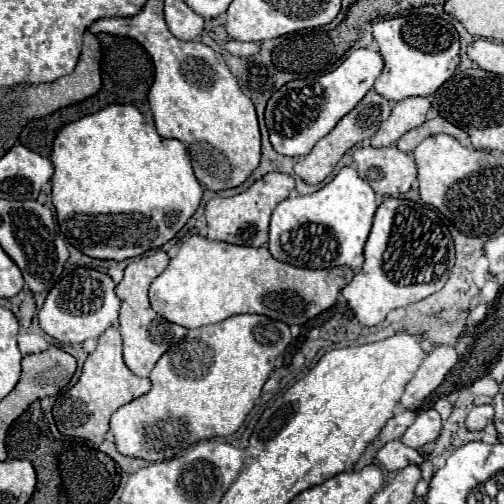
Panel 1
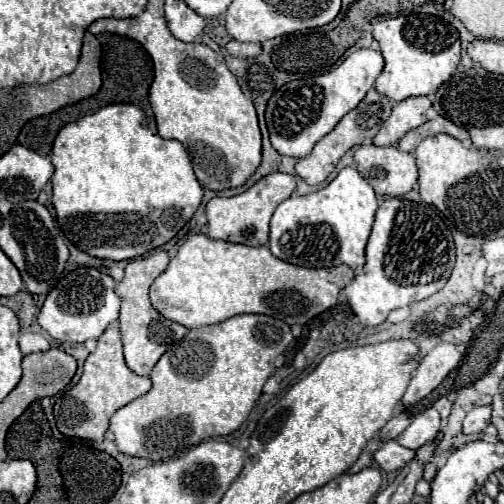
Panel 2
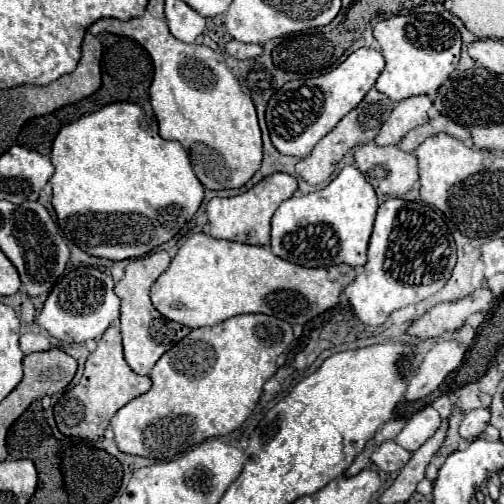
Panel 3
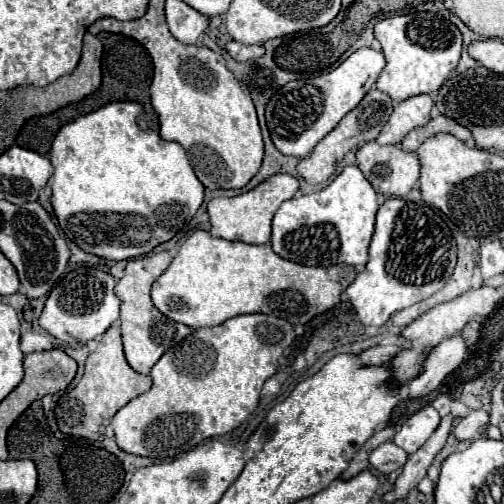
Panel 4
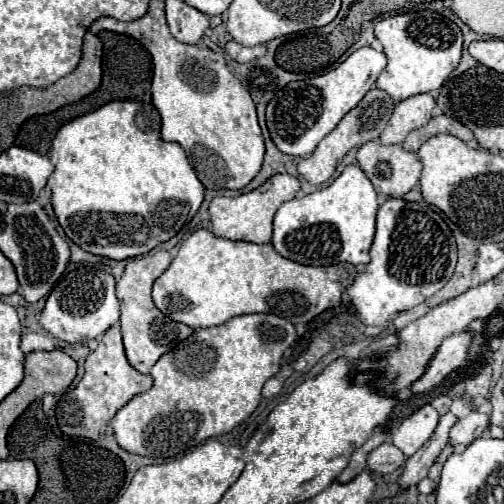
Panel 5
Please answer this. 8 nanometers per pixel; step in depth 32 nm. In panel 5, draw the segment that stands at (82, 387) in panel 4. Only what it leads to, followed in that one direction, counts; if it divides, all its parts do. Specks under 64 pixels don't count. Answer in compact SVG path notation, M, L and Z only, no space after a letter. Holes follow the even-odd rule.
M116 322L104 332L102 340L98 342L98 348L86 358L86 372L78 382L78 386L74 390L64 392L62 398L58 400L58 406L56 406L58 426L68 436L100 440L106 432L106 426L108 426L106 422L110 422L112 416L134 396L150 390L150 386L152 386L152 376L140 374L128 364L128 358L124 356L124 346L122 346L120 324Z

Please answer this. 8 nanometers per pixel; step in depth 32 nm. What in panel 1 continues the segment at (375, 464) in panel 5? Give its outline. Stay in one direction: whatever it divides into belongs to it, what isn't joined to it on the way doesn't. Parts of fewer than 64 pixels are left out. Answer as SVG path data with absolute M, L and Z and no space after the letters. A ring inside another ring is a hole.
M392 440L388 444L384 444L378 454L376 454L376 460L386 468L386 470L402 470L410 464L416 464L420 470L422 470L422 478L428 482L434 474L432 470L432 464L428 458L424 458L420 454L420 450L416 448L410 448L406 444L402 444L400 440Z

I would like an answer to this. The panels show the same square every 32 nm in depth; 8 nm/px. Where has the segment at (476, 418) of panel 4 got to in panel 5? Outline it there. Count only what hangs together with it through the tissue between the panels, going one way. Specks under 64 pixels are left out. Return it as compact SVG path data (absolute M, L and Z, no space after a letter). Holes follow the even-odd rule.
M474 410L466 418L458 420L452 426L452 430L450 430L450 442L452 442L452 446L456 446L456 444L468 446L472 440L480 438L480 434L486 428L488 428L488 414Z

